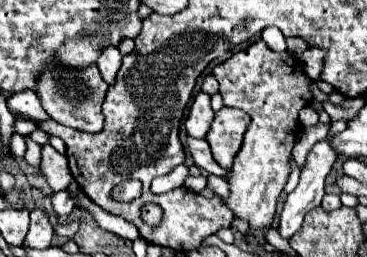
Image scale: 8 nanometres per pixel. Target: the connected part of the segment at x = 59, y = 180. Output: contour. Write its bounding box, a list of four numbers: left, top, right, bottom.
[41,143,73,191]

